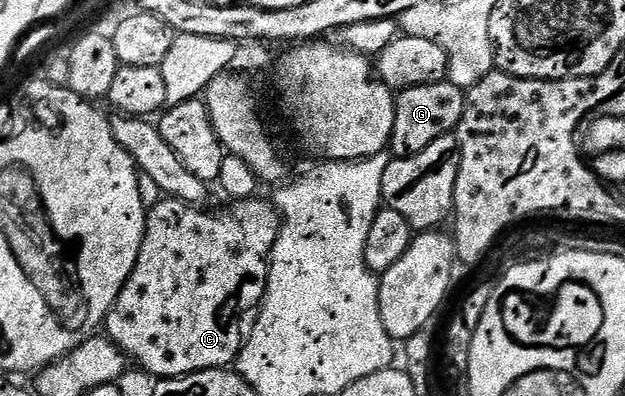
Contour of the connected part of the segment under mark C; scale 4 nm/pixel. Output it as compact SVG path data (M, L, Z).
M161 199L159 203L148 209L148 226L142 239L142 247L138 251L138 263L129 275L128 282L122 287L114 307L108 312L106 322L106 336L113 341L125 358L137 361L148 373L153 373L153 378L185 377L187 373L201 373L204 369L222 369L231 366L246 340L246 325L244 317L251 318L259 310L264 292L268 286L268 266L272 255L272 248L280 234L282 220L275 204L271 200L249 199L246 201L232 201L225 213L203 213L203 208L189 205L187 201L175 199Z

